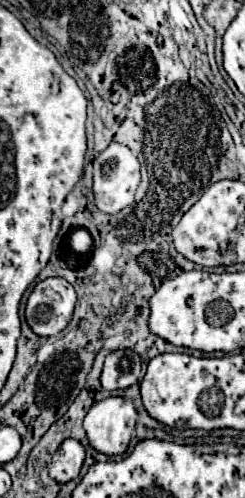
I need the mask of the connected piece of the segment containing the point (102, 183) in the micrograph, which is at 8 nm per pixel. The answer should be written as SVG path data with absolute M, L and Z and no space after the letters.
M110 144L96 160L94 160L94 200L96 208L106 214L116 214L122 208L130 206L134 202L134 192L140 184L140 162L136 154L126 148L124 144Z

